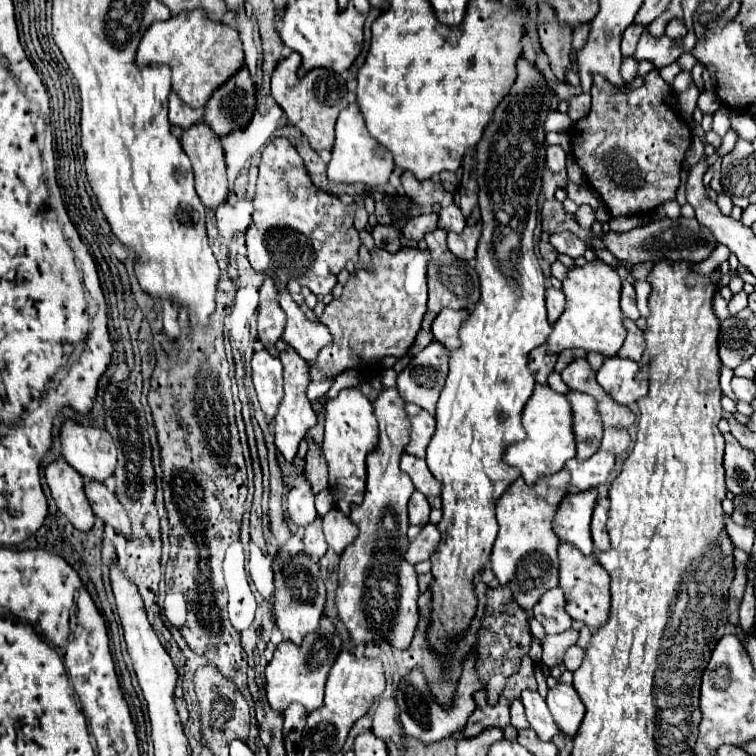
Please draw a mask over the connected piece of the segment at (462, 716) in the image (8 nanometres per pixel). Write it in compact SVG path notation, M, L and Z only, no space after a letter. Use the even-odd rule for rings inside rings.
M477 656L475 658L469 658L463 666L463 676L459 680L459 690L457 690L457 696L455 696L455 702L453 702L453 708L449 710L443 710L435 700L433 696L429 694L427 690L427 682L423 678L423 674L419 670L413 670L411 674L407 674L401 682L399 682L399 690L397 690L397 702L399 702L399 708L401 708L401 724L403 724L403 730L405 734L409 736L415 736L415 738L421 738L423 742L437 742L449 734L453 734L455 730L459 728L465 728L467 724L467 718L471 716L471 712L475 710L475 702L473 702L473 692L475 690L481 690L483 688L483 680L477 676Z

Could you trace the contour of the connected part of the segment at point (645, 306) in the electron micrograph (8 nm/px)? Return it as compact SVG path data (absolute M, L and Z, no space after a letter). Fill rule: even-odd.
M643 280L643 282L635 282L635 290L637 290L637 308L641 312L643 318L649 316L649 292L651 286Z

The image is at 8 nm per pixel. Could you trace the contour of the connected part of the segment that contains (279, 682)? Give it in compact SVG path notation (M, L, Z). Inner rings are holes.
M329 616L321 618L319 630L307 634L303 638L303 644L297 646L293 642L281 642L275 652L273 660L267 664L265 676L267 676L267 700L273 710L283 712L291 702L301 702L307 712L313 712L323 706L323 690L327 682L327 674L331 666L335 664L335 658L339 656L343 646L343 638L339 636L333 620Z

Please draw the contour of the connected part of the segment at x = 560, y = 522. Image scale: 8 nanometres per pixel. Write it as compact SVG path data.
M583 490L583 494L567 494L561 502L553 526L561 542L577 546L585 556L593 554L593 540L589 532L597 490Z

